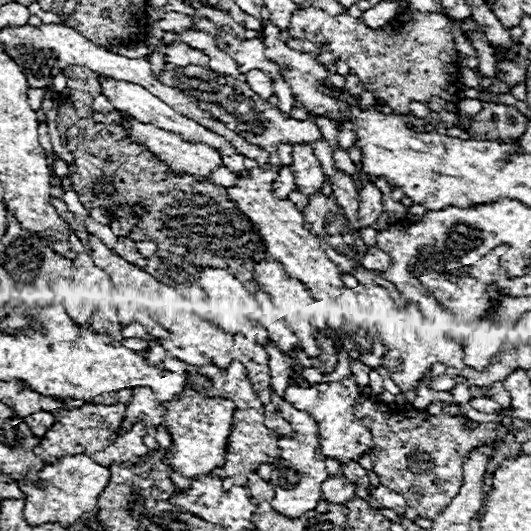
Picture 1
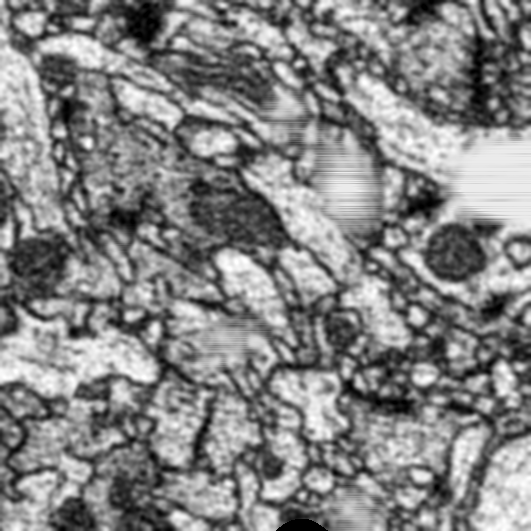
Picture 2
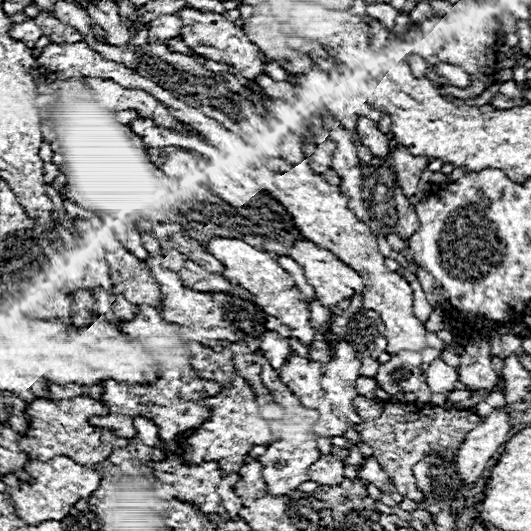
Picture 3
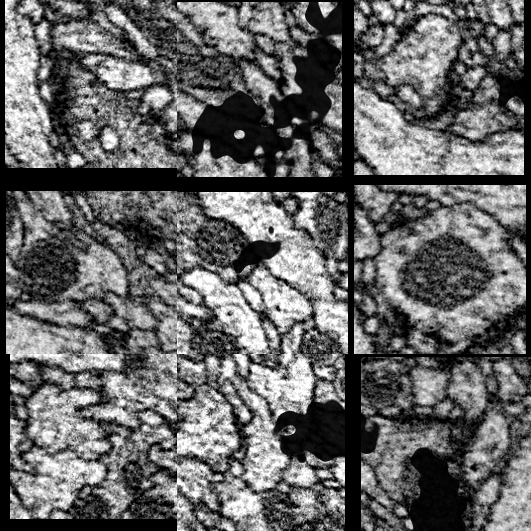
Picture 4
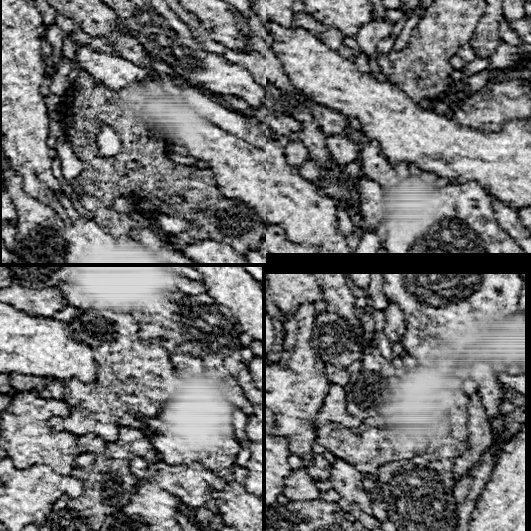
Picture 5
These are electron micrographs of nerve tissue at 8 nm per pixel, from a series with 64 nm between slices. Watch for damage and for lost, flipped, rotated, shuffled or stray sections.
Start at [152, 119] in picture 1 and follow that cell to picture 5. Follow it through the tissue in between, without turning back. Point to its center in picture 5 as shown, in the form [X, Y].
[116, 73]

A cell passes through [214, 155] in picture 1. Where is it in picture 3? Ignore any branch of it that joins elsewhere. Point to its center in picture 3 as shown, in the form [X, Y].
[173, 161]

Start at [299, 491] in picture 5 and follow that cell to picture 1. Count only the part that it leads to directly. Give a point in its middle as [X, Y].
[337, 490]

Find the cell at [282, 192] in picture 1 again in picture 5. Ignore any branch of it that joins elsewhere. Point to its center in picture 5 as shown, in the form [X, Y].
[296, 153]

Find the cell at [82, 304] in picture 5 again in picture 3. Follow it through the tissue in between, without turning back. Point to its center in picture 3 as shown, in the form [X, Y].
[82, 306]

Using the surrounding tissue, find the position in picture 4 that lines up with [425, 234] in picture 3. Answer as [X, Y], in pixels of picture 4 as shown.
[393, 262]

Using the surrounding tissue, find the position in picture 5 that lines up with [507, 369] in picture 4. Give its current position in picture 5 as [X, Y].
[488, 374]

